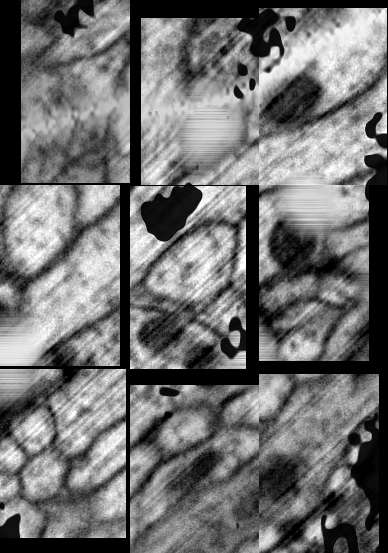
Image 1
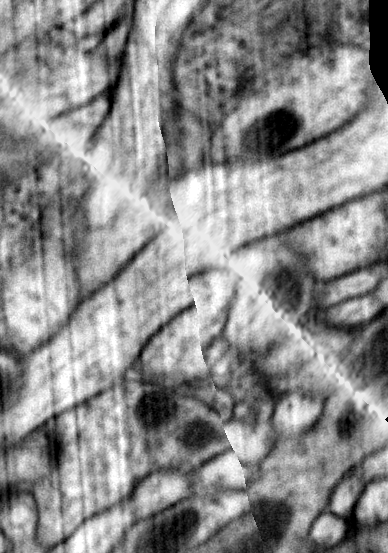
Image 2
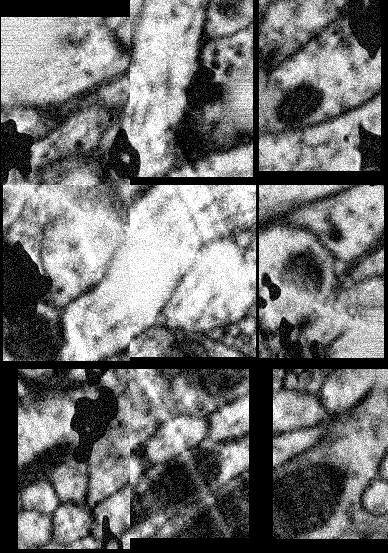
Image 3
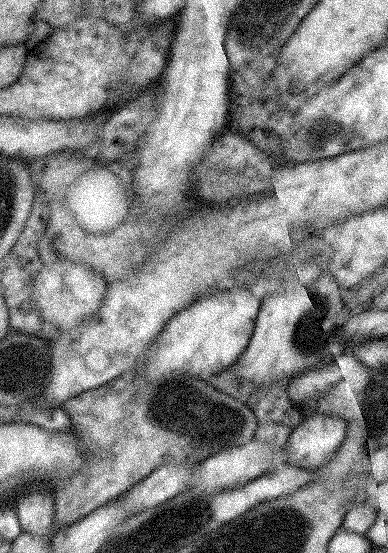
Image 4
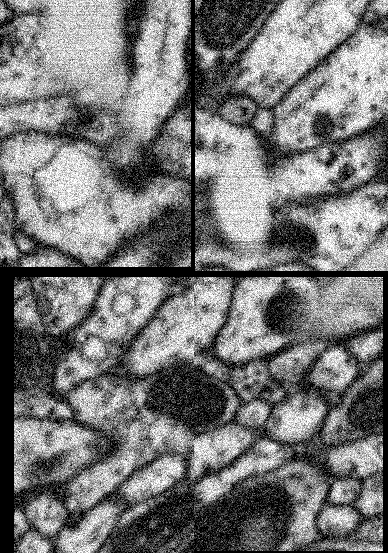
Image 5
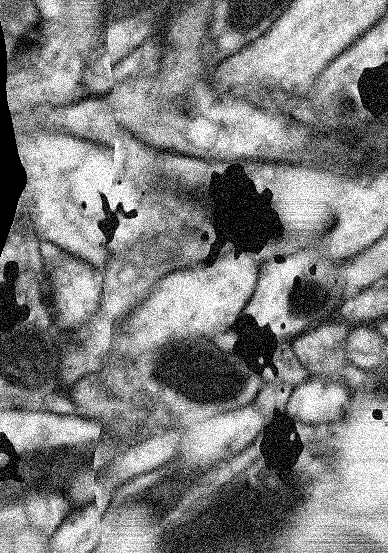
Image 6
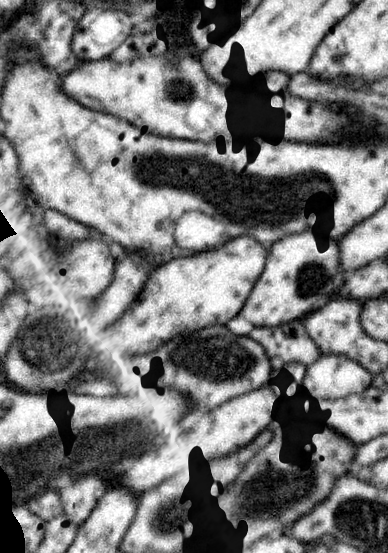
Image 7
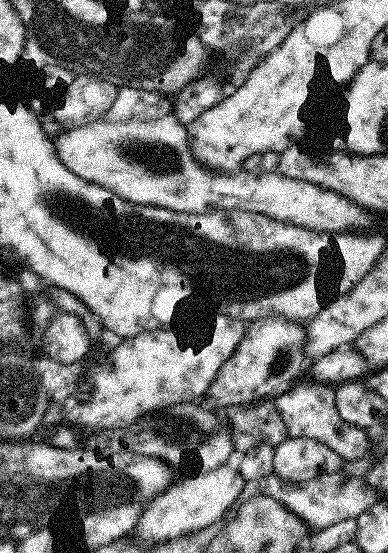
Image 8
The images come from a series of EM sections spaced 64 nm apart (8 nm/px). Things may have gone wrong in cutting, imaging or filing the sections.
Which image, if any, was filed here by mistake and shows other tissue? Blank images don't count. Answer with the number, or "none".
none

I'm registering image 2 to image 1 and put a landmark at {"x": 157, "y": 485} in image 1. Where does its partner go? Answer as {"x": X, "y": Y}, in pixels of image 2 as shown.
{"x": 135, "y": 542}

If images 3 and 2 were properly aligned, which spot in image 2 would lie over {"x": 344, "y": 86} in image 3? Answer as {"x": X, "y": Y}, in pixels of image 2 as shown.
{"x": 324, "y": 111}

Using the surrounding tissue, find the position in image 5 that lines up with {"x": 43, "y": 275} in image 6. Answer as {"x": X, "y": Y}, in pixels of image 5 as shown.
{"x": 38, "y": 282}

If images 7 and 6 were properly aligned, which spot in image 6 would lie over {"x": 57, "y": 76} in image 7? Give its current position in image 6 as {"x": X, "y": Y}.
{"x": 61, "y": 108}

